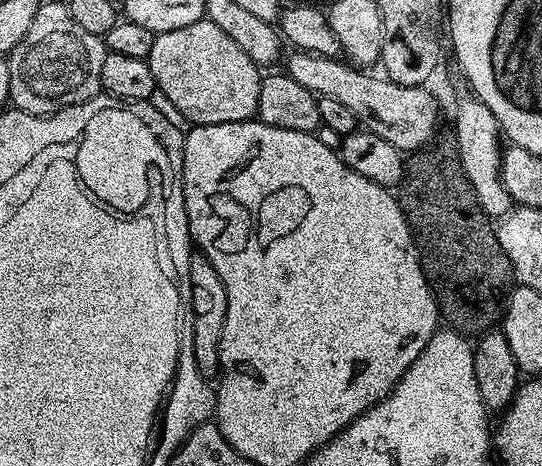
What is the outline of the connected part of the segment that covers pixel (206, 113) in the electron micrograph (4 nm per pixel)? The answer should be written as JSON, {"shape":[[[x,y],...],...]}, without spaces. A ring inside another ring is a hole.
{"shape":[[[205,16],[196,24],[184,24],[184,28],[156,34],[148,61],[157,93],[163,94],[194,126],[249,122],[257,115],[263,79],[258,63],[244,52],[244,48],[240,48],[240,44],[236,44],[236,40],[230,39]]]}

